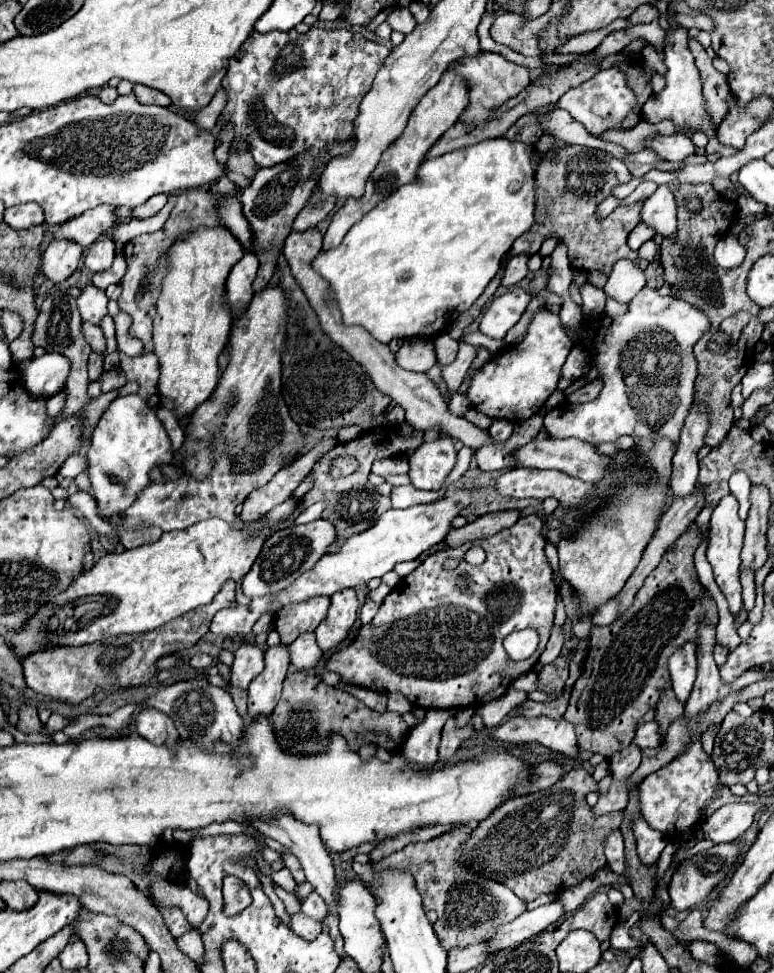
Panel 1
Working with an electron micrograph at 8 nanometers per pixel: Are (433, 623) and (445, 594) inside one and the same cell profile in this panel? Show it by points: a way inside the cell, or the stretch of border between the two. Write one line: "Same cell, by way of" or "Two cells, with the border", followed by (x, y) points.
Same cell, by way of (442, 610)

